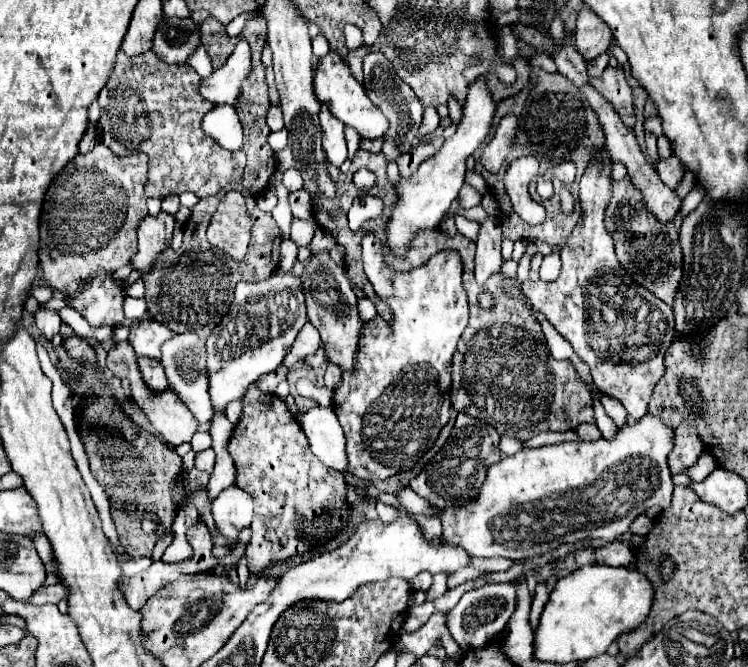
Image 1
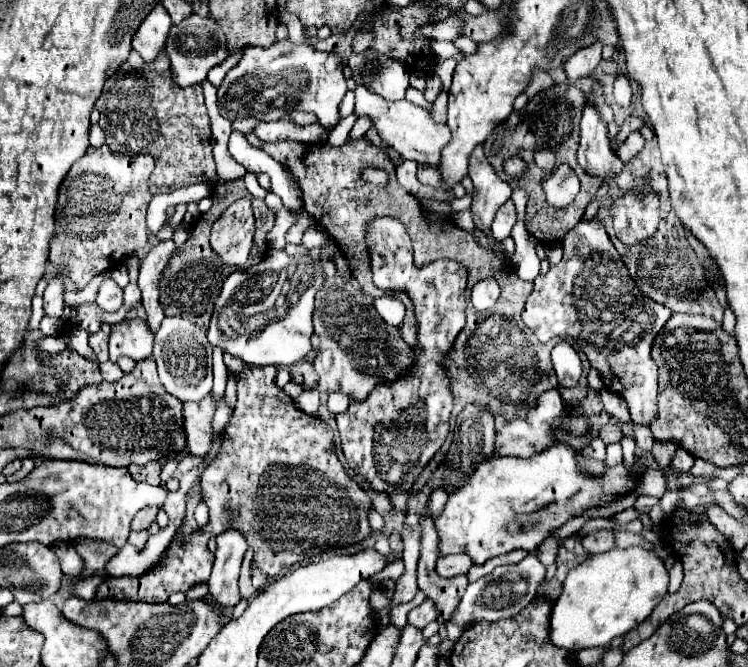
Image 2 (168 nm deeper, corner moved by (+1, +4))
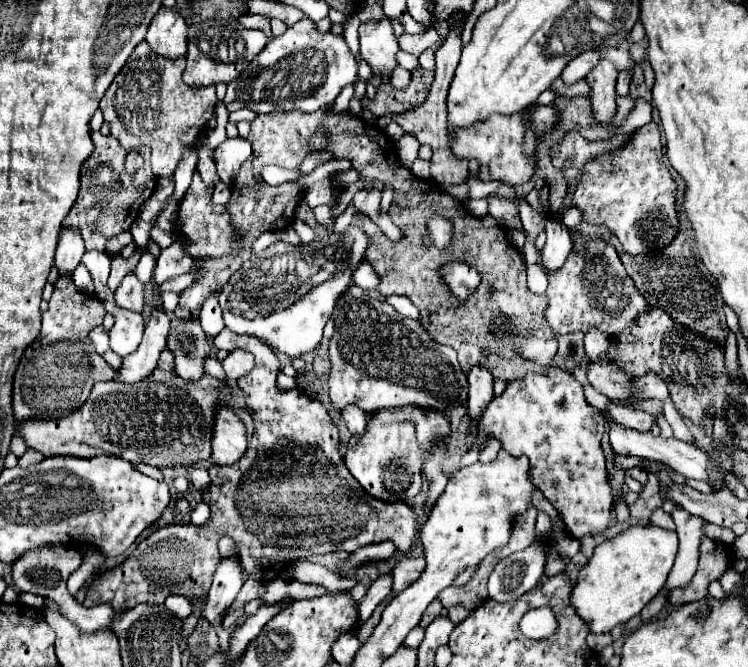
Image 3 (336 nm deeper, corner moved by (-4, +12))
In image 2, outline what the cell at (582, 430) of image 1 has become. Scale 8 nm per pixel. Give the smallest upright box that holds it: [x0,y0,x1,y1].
[599,424,623,444]

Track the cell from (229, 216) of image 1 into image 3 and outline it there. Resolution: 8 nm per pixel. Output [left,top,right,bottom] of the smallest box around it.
[178,172,240,258]

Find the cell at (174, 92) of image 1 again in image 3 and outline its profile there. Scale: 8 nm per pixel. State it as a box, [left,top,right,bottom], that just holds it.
[100,42,214,178]

